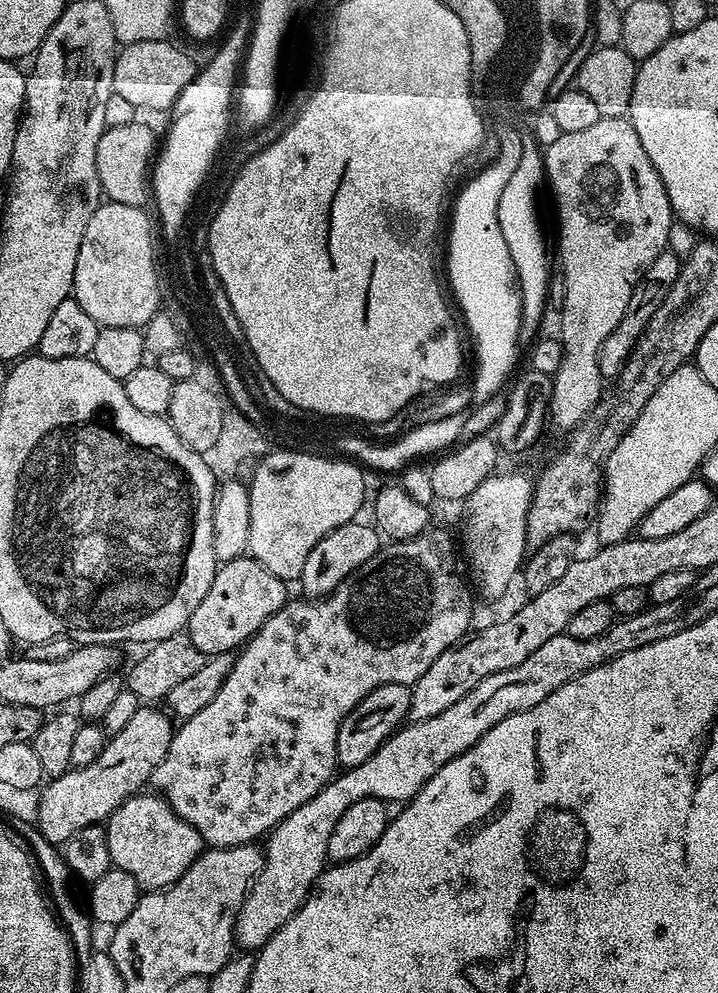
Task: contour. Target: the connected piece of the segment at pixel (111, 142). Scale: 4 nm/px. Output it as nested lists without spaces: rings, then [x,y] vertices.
[[[141,122],[126,126],[105,128],[102,138],[98,138],[98,178],[103,195],[111,203],[122,206],[144,208],[150,200],[150,169],[154,164],[154,153],[158,148],[158,138]]]

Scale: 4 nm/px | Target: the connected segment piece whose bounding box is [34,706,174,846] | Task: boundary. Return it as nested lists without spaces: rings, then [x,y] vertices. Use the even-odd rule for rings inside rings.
[[[141,706],[138,714],[134,714],[134,718],[130,718],[130,722],[125,728],[118,730],[118,734],[107,737],[102,754],[98,754],[98,758],[94,758],[94,762],[90,762],[90,766],[71,767],[62,775],[49,779],[39,789],[40,801],[36,804],[34,823],[50,843],[63,846],[78,830],[82,830],[86,826],[104,824],[108,817],[114,814],[114,810],[118,810],[118,806],[122,806],[122,802],[137,795],[143,789],[140,787],[151,781],[152,771],[158,766],[158,762],[162,762],[162,758],[166,758],[166,750],[170,750],[174,731],[173,717],[167,711],[159,712],[156,708],[159,707]]]

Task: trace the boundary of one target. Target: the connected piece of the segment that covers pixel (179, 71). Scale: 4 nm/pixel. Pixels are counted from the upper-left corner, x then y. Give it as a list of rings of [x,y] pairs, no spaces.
[[[165,38],[123,45],[114,66],[112,91],[122,94],[122,98],[127,98],[130,106],[137,110],[149,108],[152,112],[164,112],[167,108],[175,109],[176,100],[181,99],[184,89],[196,76],[198,64],[187,51],[175,48],[170,41]]]

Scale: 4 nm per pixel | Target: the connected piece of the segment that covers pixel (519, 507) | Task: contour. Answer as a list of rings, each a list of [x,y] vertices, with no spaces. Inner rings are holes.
[[[502,472],[487,476],[482,486],[462,501],[464,556],[472,571],[475,595],[484,600],[498,599],[511,586],[524,560],[524,548],[529,547],[526,518],[532,505],[533,477],[524,472]]]

